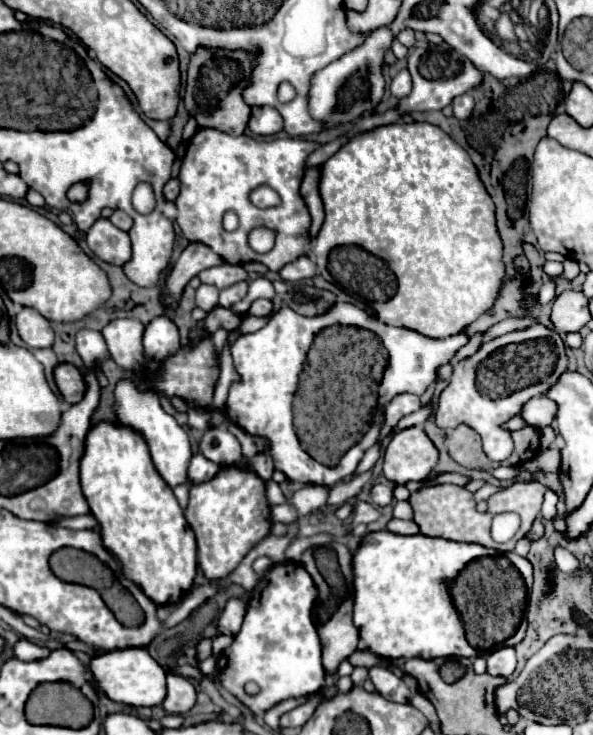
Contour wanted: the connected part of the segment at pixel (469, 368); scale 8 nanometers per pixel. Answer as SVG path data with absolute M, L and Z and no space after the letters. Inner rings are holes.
M541 324L513 330L501 338L485 342L473 356L455 366L449 386L439 396L435 422L443 430L467 424L481 436L485 454L491 460L501 462L513 452L513 440L509 432L499 428L499 424L517 416L529 398L551 388L565 370L565 346L557 332L549 332L549 328Z

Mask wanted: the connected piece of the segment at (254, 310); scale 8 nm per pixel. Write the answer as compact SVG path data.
M259 298L259 300L255 300L253 304L251 304L251 308L249 308L249 314L253 314L253 316L269 316L273 312L273 302L271 300L265 300L265 298Z

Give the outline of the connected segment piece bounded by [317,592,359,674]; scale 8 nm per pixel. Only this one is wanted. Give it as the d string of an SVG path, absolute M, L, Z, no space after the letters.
M347 592L331 618L317 626L323 646L323 668L327 674L335 674L339 664L357 650L359 632L351 620L351 608L353 600Z

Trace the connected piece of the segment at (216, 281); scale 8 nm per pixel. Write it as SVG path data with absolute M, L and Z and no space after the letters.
M223 262L221 266L207 268L207 270L199 272L197 276L199 276L201 282L213 284L219 290L227 288L231 284L237 284L237 282L249 282L249 274L245 272L243 266L233 266L233 264L227 264L227 262Z

